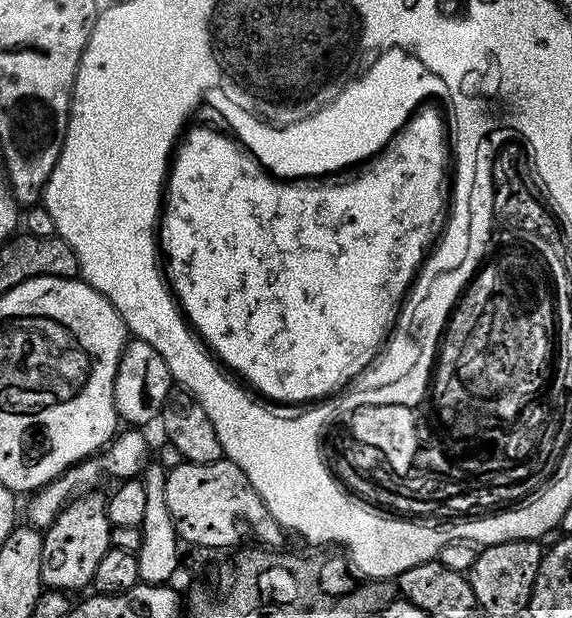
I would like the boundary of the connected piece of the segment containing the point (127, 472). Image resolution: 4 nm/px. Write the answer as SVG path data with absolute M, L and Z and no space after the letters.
M138 428L123 429L121 433L109 443L108 449L101 457L91 456L85 458L83 462L69 466L69 468L62 473L62 477L53 478L52 481L42 487L41 490L33 491L33 493L29 495L30 503L26 506L26 514L30 517L27 518L29 525L35 528L51 526L54 522L54 518L64 509L66 503L69 502L71 498L83 492L90 492L98 488L98 485L102 482L102 477L106 474L106 470L114 477L114 480L137 479L139 475L141 475L144 467L146 467L148 461L148 455L146 455L146 438L142 434L145 433Z

